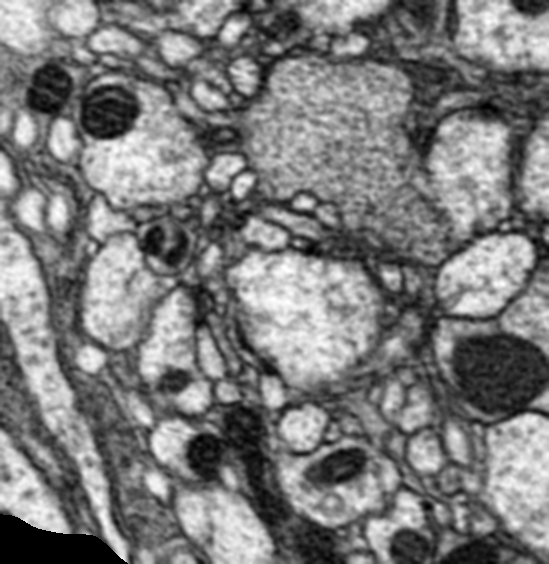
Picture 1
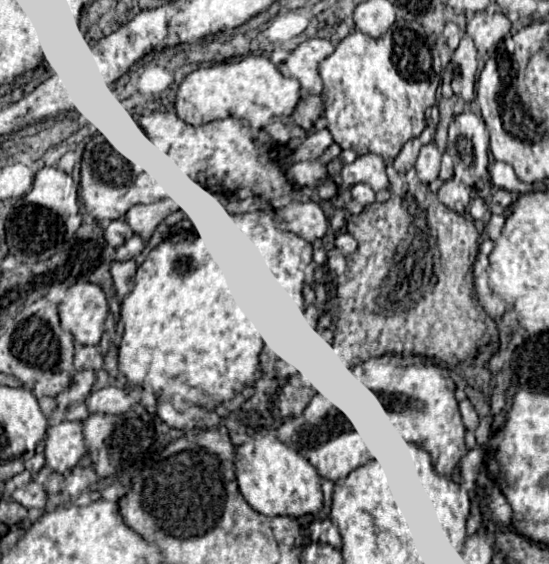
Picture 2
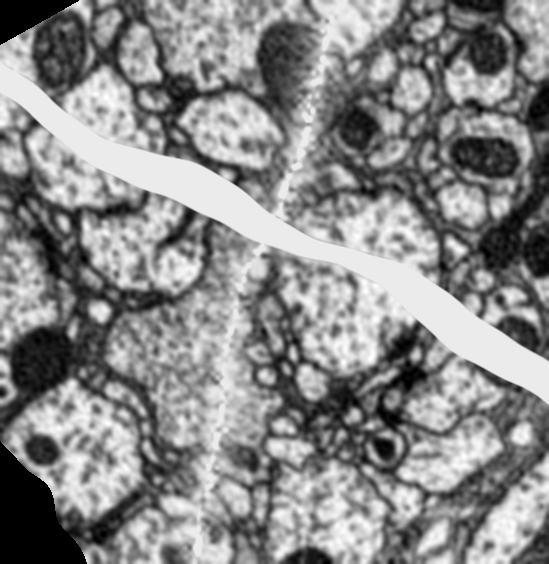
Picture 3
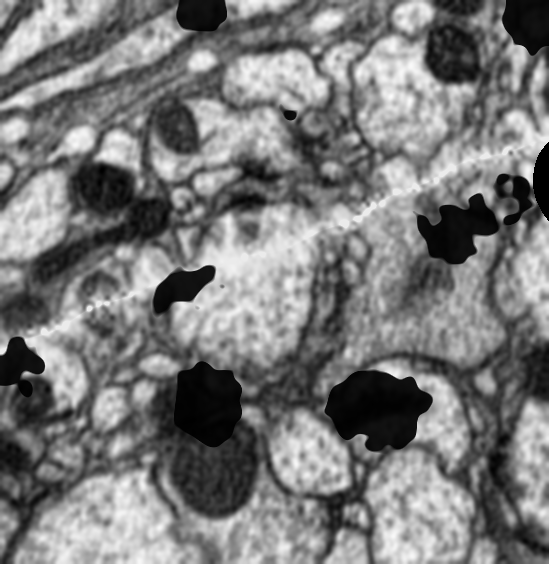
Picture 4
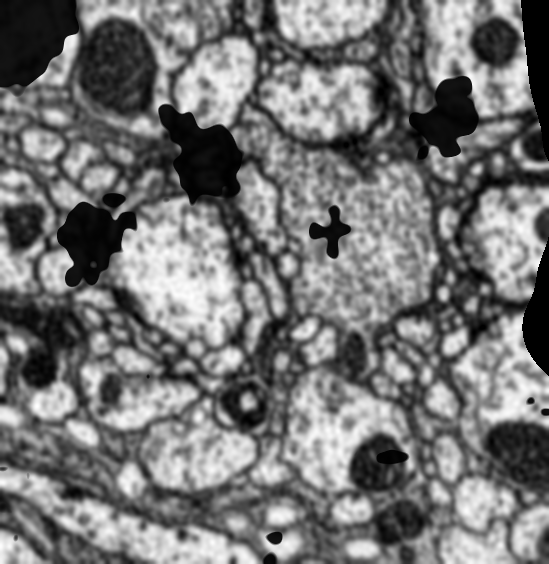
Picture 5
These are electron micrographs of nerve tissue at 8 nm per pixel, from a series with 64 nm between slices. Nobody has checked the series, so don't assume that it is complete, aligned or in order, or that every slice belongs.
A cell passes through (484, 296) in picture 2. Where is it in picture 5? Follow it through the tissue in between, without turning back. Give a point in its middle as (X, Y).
(448, 218)

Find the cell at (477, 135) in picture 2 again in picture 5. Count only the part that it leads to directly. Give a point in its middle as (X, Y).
(439, 397)

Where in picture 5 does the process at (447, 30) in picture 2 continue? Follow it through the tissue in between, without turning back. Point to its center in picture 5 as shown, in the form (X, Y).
(438, 494)

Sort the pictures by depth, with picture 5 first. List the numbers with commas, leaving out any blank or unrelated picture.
5, 1, 3, 4, 2

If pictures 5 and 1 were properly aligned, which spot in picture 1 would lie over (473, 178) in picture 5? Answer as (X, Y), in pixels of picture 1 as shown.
(393, 18)

